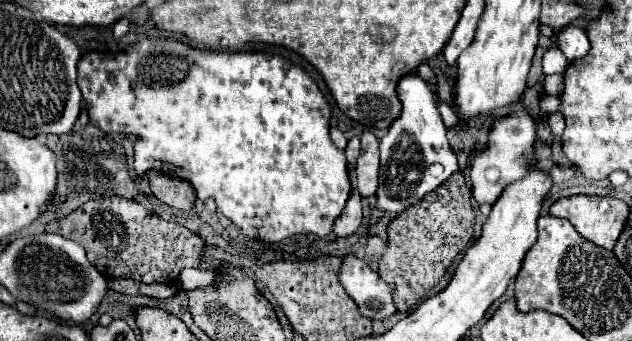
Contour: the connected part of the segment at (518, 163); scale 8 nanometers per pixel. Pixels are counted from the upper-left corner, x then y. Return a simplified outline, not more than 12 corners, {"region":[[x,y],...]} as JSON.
{"region":[[531,112],[493,122],[471,192],[493,204],[535,164]]}

